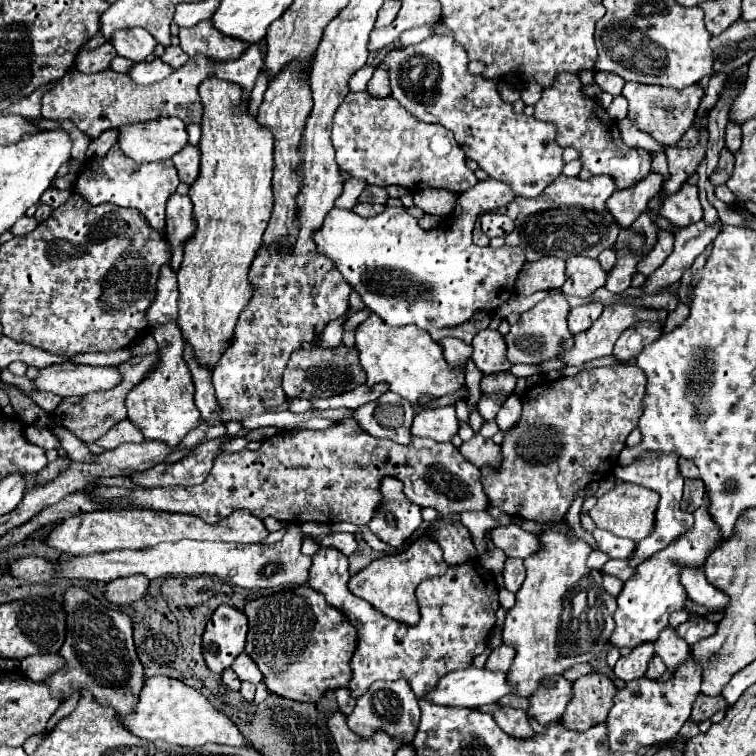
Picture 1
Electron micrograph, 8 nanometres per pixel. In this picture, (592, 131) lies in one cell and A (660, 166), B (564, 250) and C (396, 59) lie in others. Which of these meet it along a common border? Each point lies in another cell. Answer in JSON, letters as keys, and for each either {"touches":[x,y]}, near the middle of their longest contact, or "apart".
{"A":{"touches":[650,163]},"B":{"touches":[599,174]},"C":{"touches":[553,126]}}

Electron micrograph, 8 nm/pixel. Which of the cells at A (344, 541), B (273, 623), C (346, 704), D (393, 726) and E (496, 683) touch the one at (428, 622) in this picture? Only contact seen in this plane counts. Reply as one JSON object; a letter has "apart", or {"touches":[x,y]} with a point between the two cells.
{"A":{"touches":[336,549]},"B":{"touches":[348,621]},"C":{"touches":[350,693]},"D":{"touches":[392,680]},"E":{"touches":[442,677]}}

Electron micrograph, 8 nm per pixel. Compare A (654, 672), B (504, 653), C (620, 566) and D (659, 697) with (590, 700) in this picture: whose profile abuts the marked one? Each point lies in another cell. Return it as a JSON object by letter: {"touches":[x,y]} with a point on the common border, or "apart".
{"A":"apart","B":"apart","C":"apart","D":{"touches":[611,706]}}

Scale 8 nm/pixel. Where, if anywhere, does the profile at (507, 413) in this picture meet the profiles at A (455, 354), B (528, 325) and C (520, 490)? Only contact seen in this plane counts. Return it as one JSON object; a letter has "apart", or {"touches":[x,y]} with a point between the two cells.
{"A":"apart","B":"apart","C":{"touches":[520,414]}}

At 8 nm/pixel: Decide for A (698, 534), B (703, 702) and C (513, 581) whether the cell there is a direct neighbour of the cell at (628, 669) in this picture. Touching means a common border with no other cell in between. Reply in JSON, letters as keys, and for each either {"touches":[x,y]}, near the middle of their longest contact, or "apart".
{"A":{"touches":[643,643]},"B":"apart","C":"apart"}

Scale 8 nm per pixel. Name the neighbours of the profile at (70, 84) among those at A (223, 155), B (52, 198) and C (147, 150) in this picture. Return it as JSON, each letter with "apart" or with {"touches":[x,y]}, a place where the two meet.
{"A":{"touches":[222,79]},"B":"apart","C":{"touches":[153,119]}}

